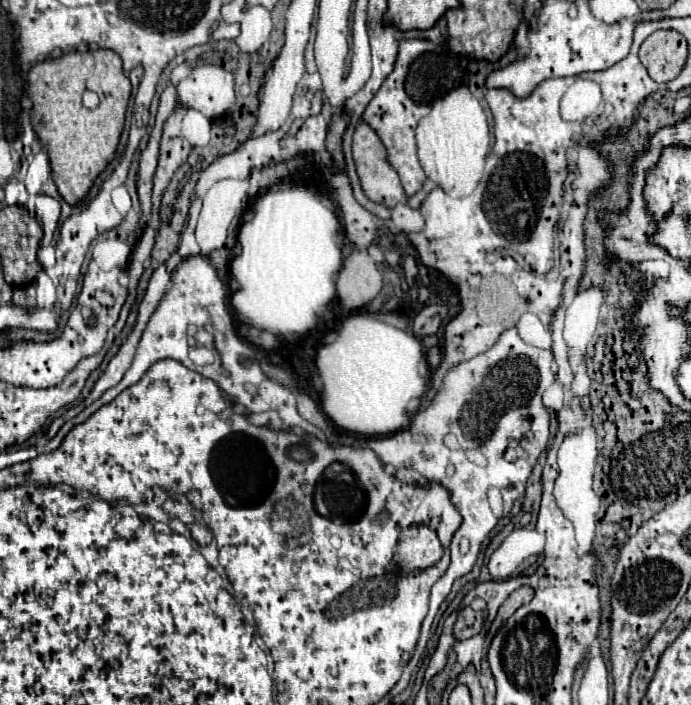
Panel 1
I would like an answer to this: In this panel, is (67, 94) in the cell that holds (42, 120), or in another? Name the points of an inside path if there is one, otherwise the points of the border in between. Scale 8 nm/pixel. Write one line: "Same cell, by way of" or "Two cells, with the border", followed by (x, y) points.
Same cell, by way of (48, 103)

